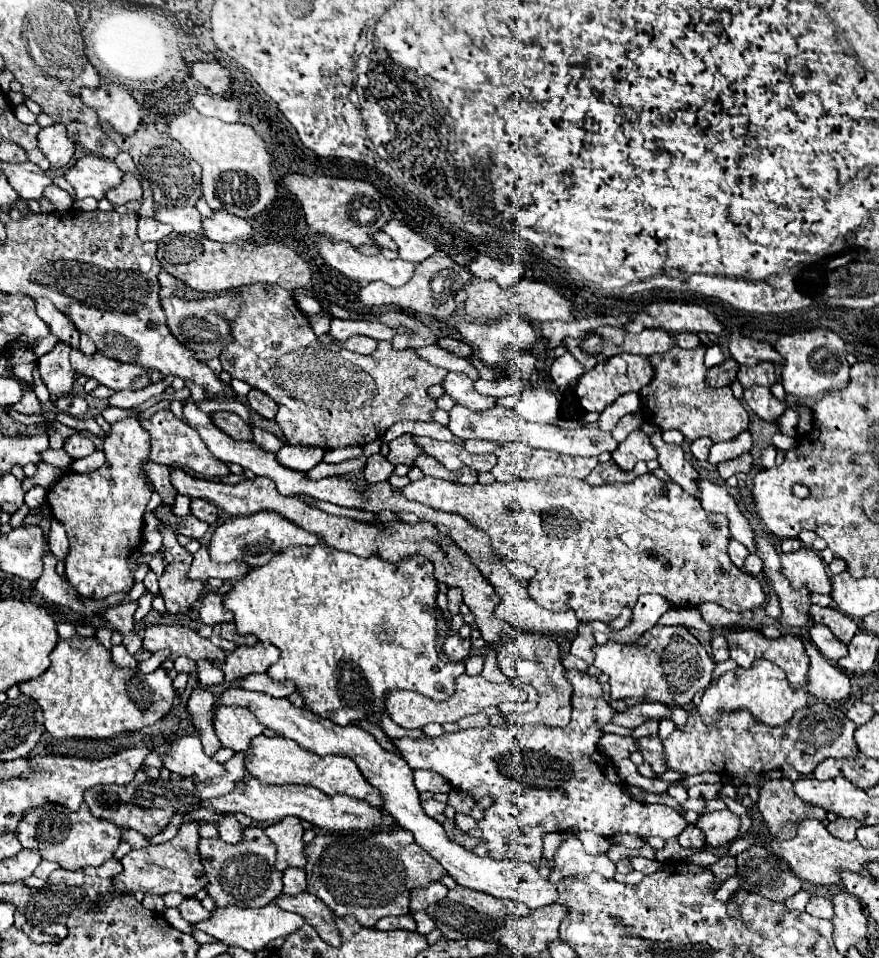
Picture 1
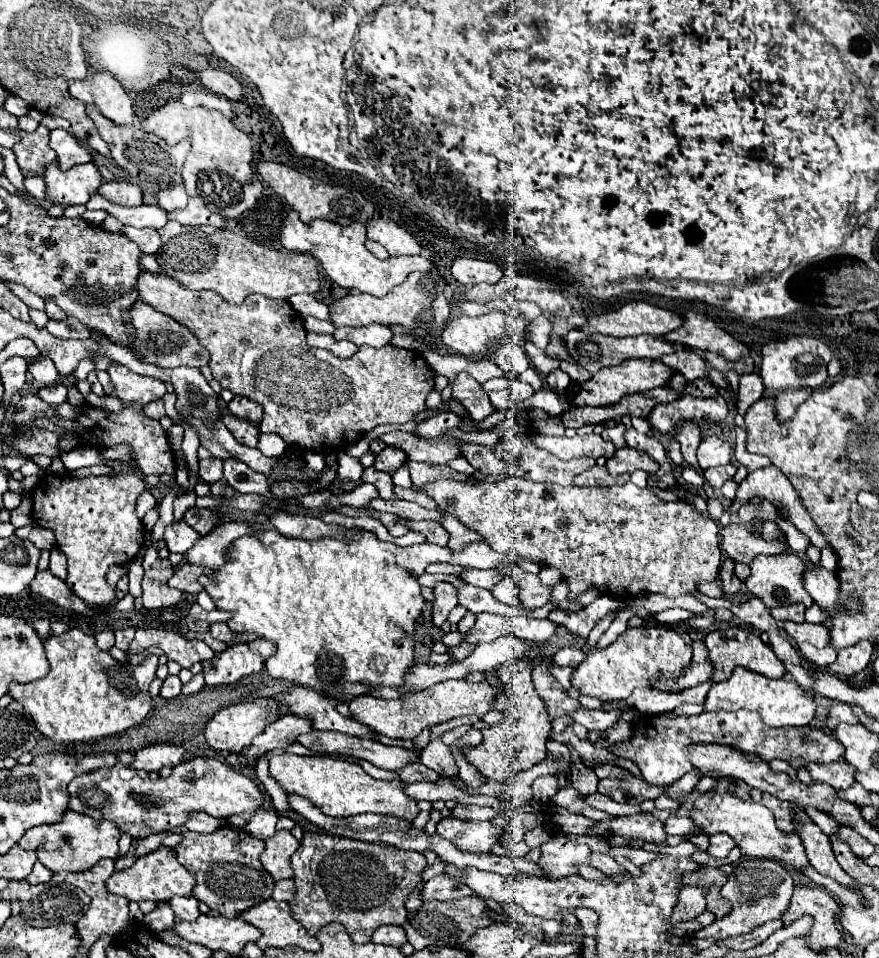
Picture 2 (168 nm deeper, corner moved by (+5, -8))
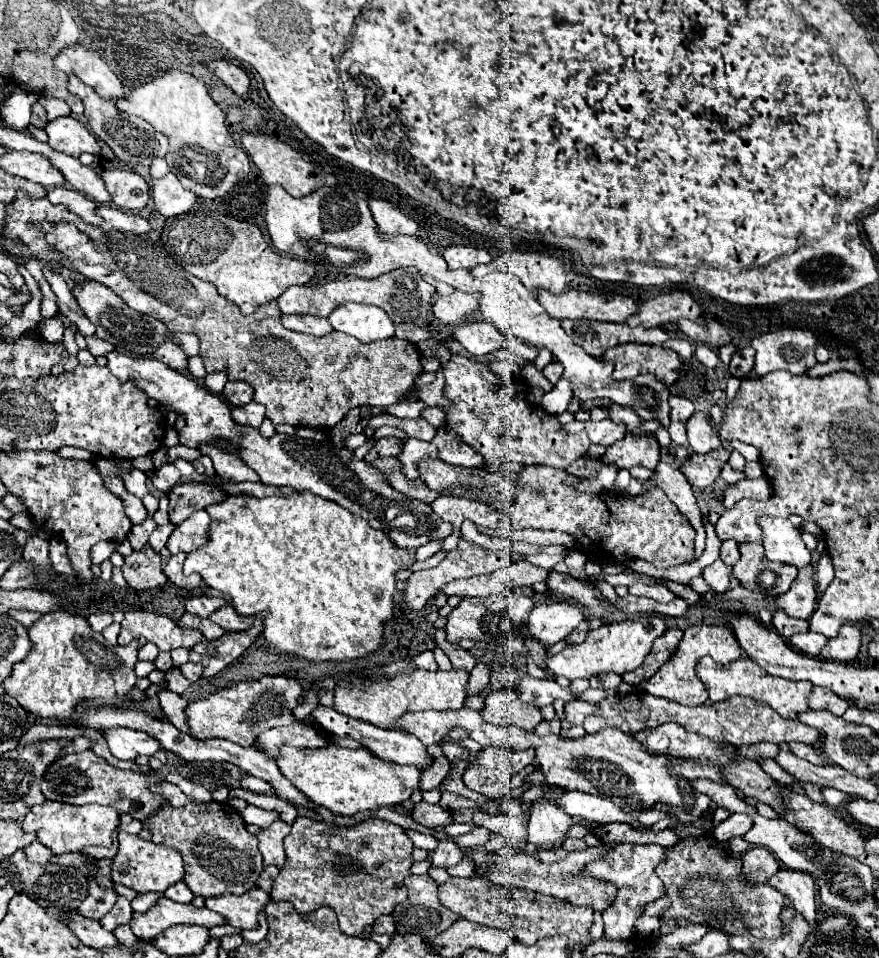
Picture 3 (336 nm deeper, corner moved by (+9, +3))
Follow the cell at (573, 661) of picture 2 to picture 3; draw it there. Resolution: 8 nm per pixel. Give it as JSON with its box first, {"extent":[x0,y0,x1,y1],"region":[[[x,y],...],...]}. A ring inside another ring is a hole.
{"extent":[568,620,590,644],"region":[[[584,620],[578,628],[574,628],[572,630],[572,634],[568,636],[568,644],[576,644],[576,642],[582,642],[586,636],[588,636],[588,632],[590,632],[590,626],[588,626],[588,622]]]}

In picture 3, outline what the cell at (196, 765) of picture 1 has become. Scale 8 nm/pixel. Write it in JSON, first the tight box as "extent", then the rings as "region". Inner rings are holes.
{"extent":[102,728,160,760],"region":[[[108,728],[102,732],[110,752],[118,760],[134,760],[142,754],[154,756],[160,750],[160,742],[146,732],[130,730],[130,728]]]}

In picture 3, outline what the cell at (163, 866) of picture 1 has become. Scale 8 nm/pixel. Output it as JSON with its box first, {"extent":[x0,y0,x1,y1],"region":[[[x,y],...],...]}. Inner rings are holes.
{"extent":[112,832,184,894],"region":[[[118,832],[118,852],[112,860],[112,880],[118,884],[124,884],[132,890],[138,890],[140,894],[146,892],[158,892],[162,894],[168,886],[176,884],[184,876],[184,862],[180,852],[176,852],[170,846],[160,846],[150,840],[142,840],[138,836],[132,836],[128,832]]]}

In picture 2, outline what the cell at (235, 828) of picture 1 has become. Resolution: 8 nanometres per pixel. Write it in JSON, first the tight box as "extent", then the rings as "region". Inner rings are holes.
{"extent":[186,813,224,833],"region":[[[192,813],[186,827],[196,833],[212,833],[212,831],[224,827],[224,823],[220,819],[212,819],[210,815],[204,815],[204,813]]]}

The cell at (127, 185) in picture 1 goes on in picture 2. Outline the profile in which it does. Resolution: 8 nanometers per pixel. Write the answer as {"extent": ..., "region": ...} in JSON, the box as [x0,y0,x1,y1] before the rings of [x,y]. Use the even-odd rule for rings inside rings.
{"extent":[98,181,142,207],"region":[[[112,181],[112,183],[102,183],[98,193],[108,199],[110,203],[124,205],[124,207],[138,207],[142,205],[142,191],[134,183],[126,181]]]}

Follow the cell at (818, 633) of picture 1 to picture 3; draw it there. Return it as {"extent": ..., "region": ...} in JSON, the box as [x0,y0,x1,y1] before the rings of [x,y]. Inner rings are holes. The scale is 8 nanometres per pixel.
{"extent":[790,632,828,656],"region":[[[804,632],[804,634],[796,634],[790,638],[790,644],[808,656],[818,656],[826,642],[828,642],[828,638],[824,638],[822,634],[816,634],[816,632]]]}

